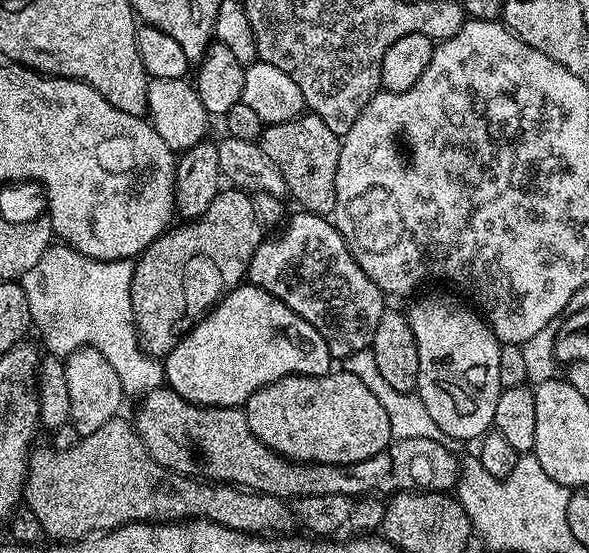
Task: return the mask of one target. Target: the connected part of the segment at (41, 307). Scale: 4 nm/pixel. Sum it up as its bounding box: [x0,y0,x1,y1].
[21,245,165,397]

